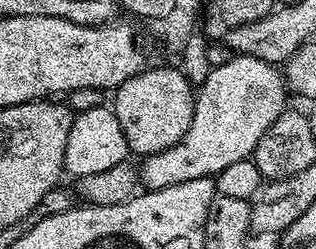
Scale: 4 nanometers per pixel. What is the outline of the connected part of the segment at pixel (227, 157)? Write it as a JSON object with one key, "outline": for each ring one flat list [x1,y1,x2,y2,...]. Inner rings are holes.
{"outline":[[236,54,229,57,226,64,213,66,208,73,208,79,198,87,195,95,196,107,186,136,182,136,182,140,178,144,157,154,147,155,141,161,144,163,139,163,138,178,147,189,161,190,170,188,170,184,182,184,186,180,212,178,229,164,238,164,238,160,251,158,252,153,256,151,258,140,262,140,266,128,270,128,270,124,274,124,274,120,278,120,280,113,286,109,287,102,284,101,290,98,283,73,273,63,258,60,249,54]]}

